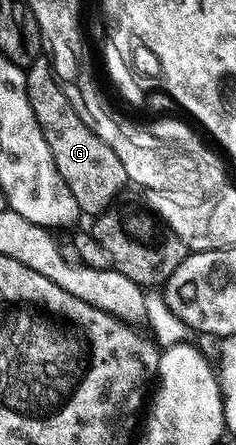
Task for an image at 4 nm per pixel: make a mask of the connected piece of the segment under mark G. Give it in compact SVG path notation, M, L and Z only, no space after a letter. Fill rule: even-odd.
M40 56L26 70L26 91L28 104L32 104L32 112L36 112L36 124L40 124L40 132L44 132L44 140L48 140L48 148L52 151L52 160L56 160L56 172L64 176L64 184L68 184L68 192L76 196L76 204L83 215L97 216L103 214L109 206L115 205L118 193L128 186L128 179L116 152L104 144L80 120L78 111L68 100L63 83L54 77L54 67L46 56Z

